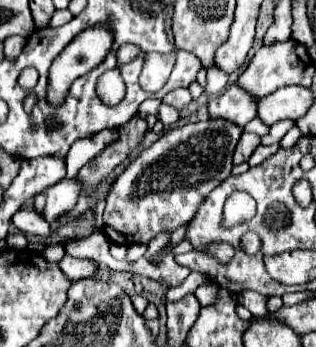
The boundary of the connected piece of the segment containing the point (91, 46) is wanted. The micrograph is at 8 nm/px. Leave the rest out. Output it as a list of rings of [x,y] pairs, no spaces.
[[[96,26],[96,28],[88,28],[86,32],[80,32],[78,38],[74,38],[58,56],[56,60],[52,62],[50,66],[50,76],[48,76],[48,92],[46,92],[46,100],[48,104],[52,106],[60,106],[64,104],[66,100],[66,94],[68,94],[68,88],[70,84],[78,78],[78,76],[84,76],[90,68],[94,68],[96,64],[102,62],[102,58],[106,56],[106,52],[110,50],[110,32],[106,32],[106,28],[102,26]]]

